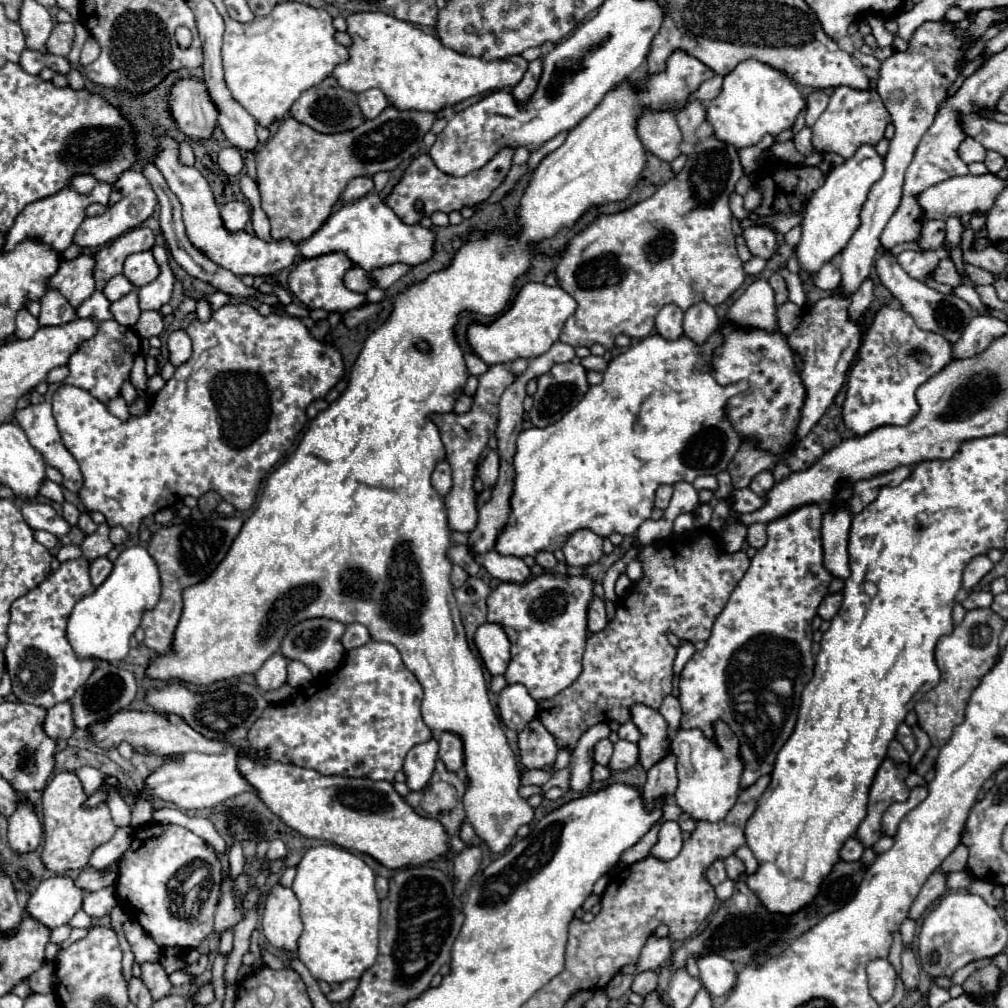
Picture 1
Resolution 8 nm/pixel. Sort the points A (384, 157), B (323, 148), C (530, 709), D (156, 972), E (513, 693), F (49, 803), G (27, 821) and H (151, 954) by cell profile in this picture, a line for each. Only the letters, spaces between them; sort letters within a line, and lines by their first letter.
A B
C E
D
F
G
H

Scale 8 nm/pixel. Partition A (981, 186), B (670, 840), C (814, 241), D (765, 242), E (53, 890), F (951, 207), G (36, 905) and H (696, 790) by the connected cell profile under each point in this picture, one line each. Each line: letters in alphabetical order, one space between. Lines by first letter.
A F
B
C
D
E G
H

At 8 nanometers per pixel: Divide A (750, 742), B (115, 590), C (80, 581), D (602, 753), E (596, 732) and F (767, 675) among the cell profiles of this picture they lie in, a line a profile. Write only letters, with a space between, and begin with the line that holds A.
A F
B
C
D
E

